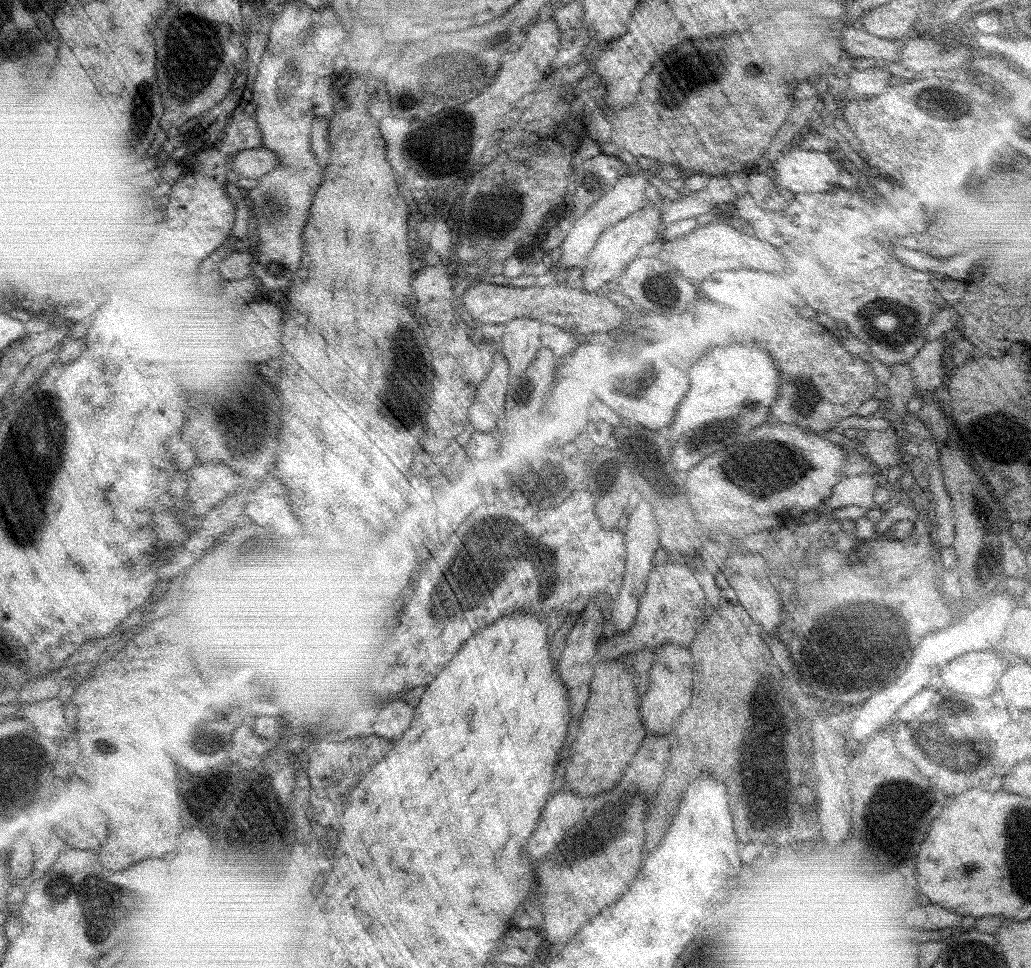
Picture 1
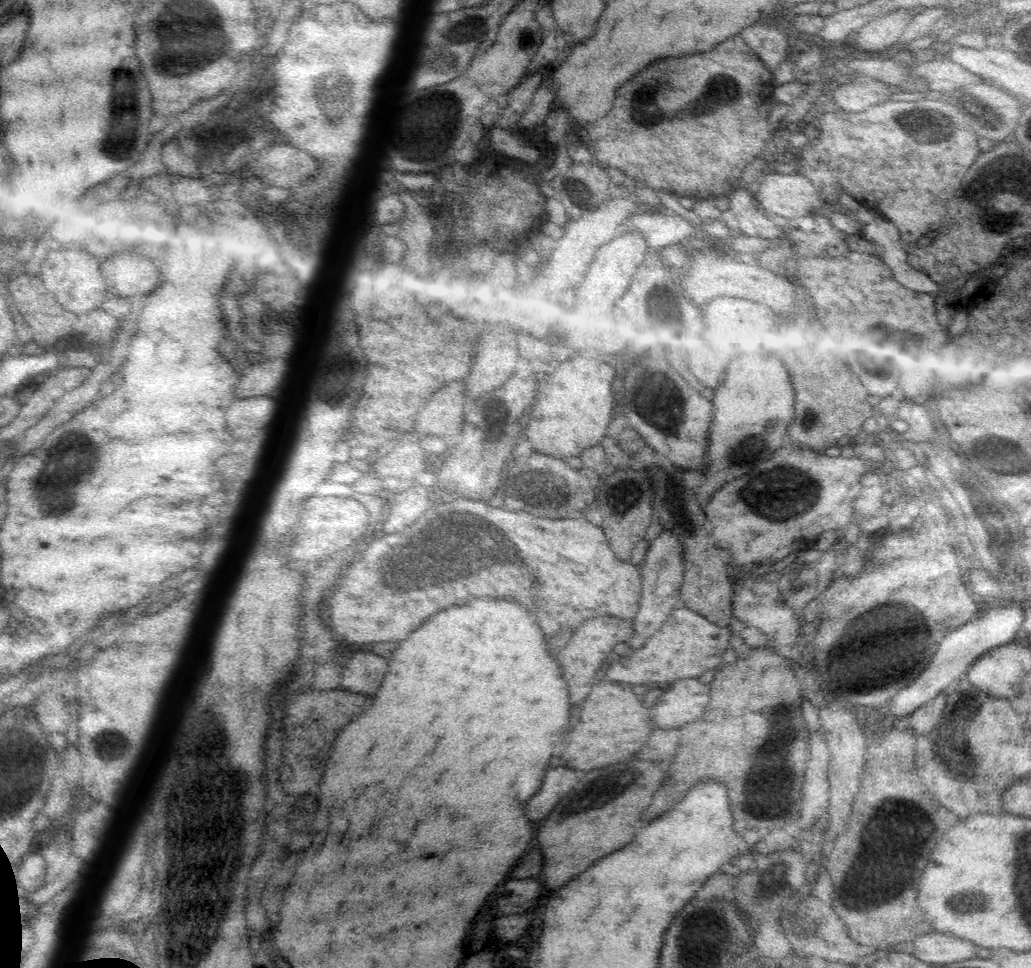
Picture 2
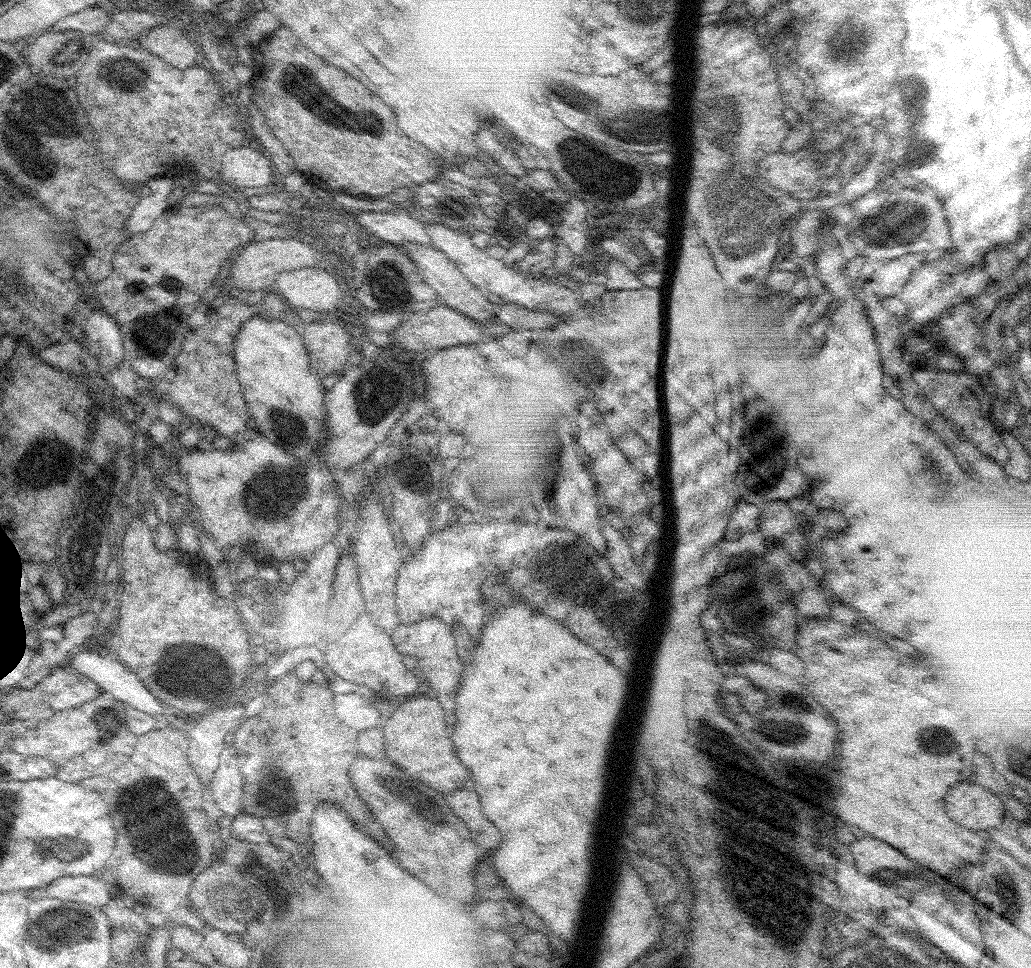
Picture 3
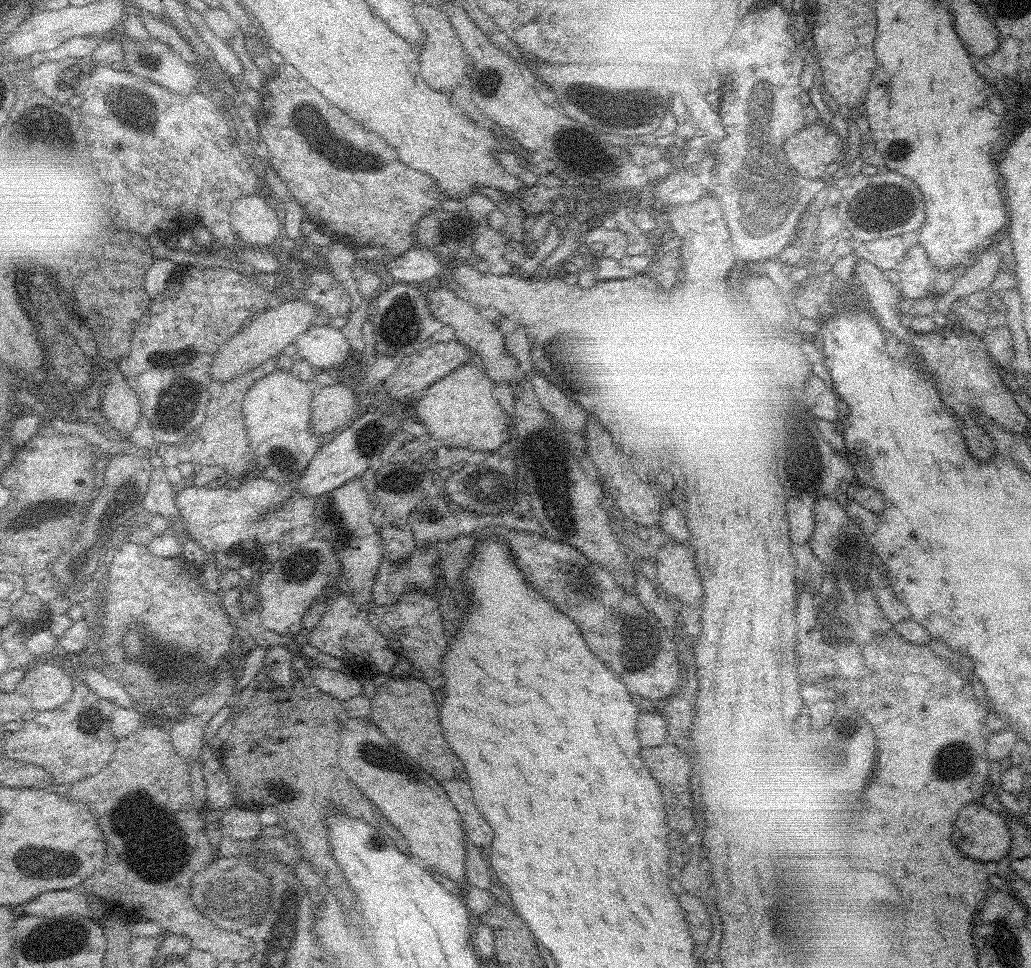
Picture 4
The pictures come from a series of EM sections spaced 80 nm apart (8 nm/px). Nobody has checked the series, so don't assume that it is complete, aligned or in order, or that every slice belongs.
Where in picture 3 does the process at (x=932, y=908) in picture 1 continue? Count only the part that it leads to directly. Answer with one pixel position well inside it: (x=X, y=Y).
(x=89, y=889)

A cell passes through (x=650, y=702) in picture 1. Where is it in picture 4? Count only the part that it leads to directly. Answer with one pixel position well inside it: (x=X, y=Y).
(x=342, y=686)

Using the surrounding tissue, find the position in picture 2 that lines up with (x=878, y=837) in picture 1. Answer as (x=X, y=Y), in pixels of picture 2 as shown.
(x=881, y=853)

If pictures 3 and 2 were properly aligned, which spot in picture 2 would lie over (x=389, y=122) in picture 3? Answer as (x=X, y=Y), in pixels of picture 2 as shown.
(x=626, y=108)

